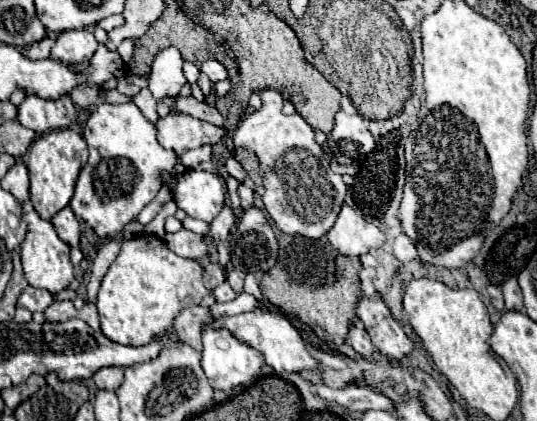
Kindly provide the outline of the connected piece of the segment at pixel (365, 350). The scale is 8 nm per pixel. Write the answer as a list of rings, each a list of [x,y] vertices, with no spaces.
[[[361,326],[351,328],[351,332],[349,332],[349,344],[351,344],[353,350],[359,352],[363,358],[369,358],[369,356],[373,354],[373,350],[375,350],[369,334],[367,334],[365,328],[361,328]]]

